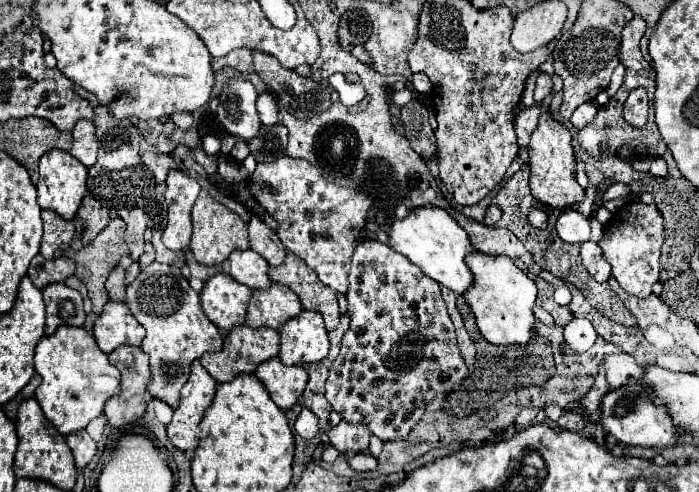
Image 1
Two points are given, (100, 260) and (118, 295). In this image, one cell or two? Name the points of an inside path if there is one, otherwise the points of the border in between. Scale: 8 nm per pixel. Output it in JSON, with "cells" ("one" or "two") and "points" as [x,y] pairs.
{"cells":"two","points":[[109,301],[109,296],[105,289],[105,283],[108,279],[108,276],[110,275],[110,272],[114,268],[118,267]]}

